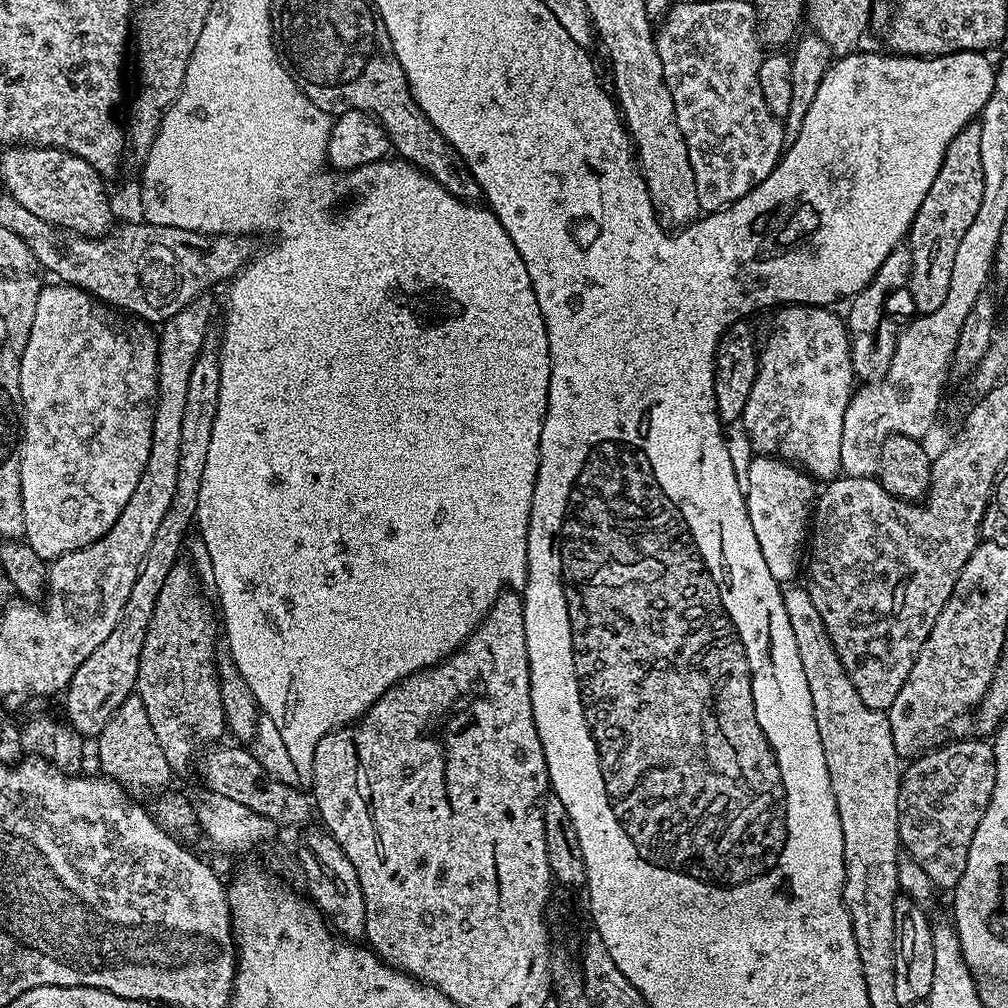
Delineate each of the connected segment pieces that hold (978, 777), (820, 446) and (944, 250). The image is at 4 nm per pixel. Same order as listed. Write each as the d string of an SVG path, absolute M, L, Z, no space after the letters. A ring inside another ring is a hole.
M985 739L960 740L925 754L915 757L909 763L913 764L905 767L901 777L898 802L900 842L907 855L926 870L927 877L935 887L952 890L962 878L966 859L969 858L968 846L993 796L996 756L991 743Z
M789 304L781 307L776 325L768 336L758 356L754 386L750 390L750 402L742 417L742 425L748 431L748 440L762 456L779 456L788 463L804 469L809 476L827 482L839 475L842 469L842 422L846 418L846 406L852 401L854 373L852 371L852 341L845 317L828 306Z
M973 122L956 135L954 142L950 142L938 178L934 178L934 186L930 186L926 198L922 198L922 206L906 237L912 254L907 291L912 292L912 304L917 313L933 312L942 306L946 290L950 290L950 274L958 246L970 222L974 222L978 206L982 206L983 185L982 130L979 123Z

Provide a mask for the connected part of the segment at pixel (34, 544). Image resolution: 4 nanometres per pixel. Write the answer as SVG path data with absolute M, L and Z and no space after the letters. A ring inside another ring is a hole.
M65 282L41 287L38 294L38 310L34 310L34 326L30 326L30 338L20 359L20 402L22 405L22 443L20 446L20 473L22 474L22 514L26 514L26 530L23 539L45 562L57 560L67 552L85 548L94 543L122 514L122 506L130 502L130 494L142 478L142 470L150 458L152 449L153 396L156 391L156 353L158 344L155 339L144 336L131 344L124 336L119 336L92 305L93 297L84 288Z

